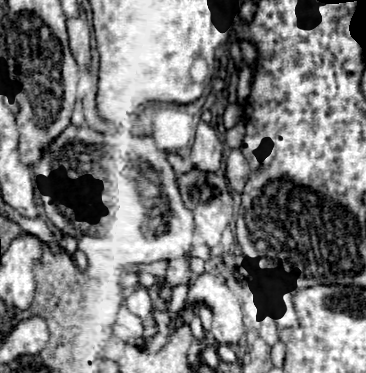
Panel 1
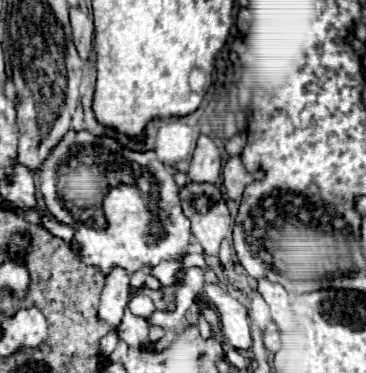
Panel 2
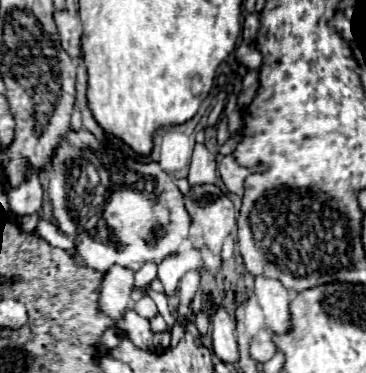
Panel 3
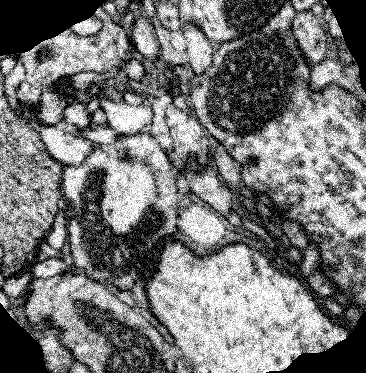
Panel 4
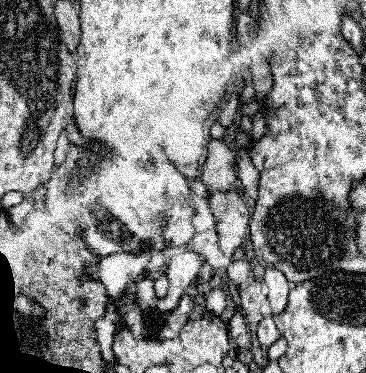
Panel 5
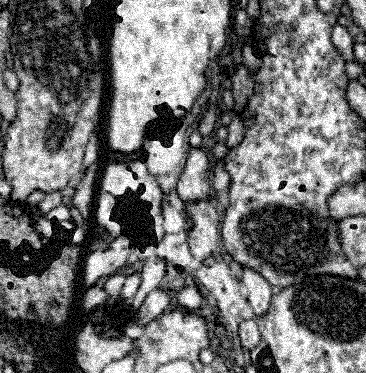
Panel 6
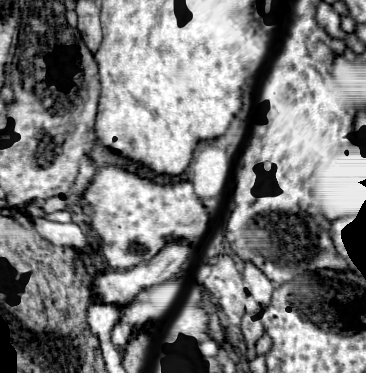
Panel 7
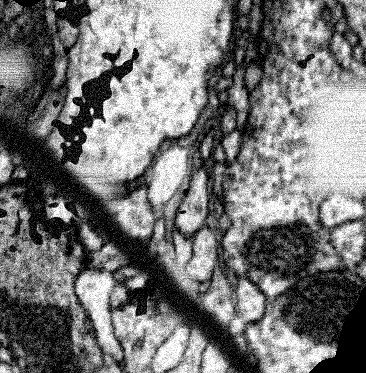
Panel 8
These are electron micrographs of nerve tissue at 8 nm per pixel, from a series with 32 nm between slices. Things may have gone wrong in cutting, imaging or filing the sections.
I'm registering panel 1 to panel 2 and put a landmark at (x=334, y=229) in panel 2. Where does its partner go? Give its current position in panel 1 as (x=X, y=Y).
(x=338, y=221)

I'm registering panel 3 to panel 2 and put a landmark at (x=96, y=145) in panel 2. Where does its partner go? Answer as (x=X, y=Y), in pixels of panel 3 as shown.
(x=100, y=145)

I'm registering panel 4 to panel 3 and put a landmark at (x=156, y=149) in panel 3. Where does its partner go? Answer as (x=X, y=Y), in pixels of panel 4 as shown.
(x=186, y=246)

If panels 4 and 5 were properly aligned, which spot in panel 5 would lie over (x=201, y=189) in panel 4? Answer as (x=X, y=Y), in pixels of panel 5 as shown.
(x=209, y=169)

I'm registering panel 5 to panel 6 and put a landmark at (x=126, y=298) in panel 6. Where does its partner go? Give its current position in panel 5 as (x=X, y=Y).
(x=159, y=299)

